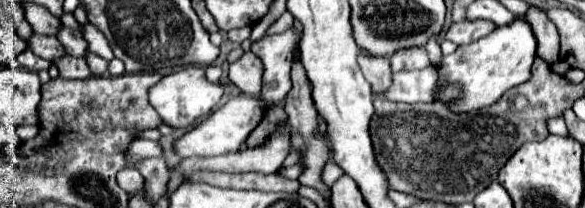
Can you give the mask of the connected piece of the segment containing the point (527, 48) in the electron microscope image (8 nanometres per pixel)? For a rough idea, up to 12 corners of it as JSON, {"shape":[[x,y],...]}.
{"shape":[[527,20],[497,26],[439,64],[463,86],[453,112],[479,110],[531,78]]}

